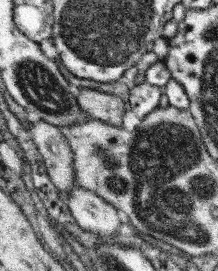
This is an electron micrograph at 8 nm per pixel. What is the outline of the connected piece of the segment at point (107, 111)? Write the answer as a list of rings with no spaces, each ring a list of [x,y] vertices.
[[[91,88],[81,90],[77,102],[90,118],[110,125],[122,126],[122,114],[128,106],[120,97]]]

